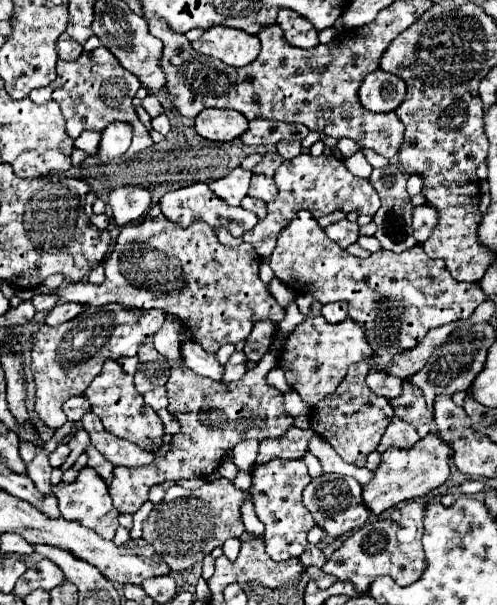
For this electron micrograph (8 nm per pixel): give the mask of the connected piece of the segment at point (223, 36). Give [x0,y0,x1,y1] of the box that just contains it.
[192,27,260,67]

